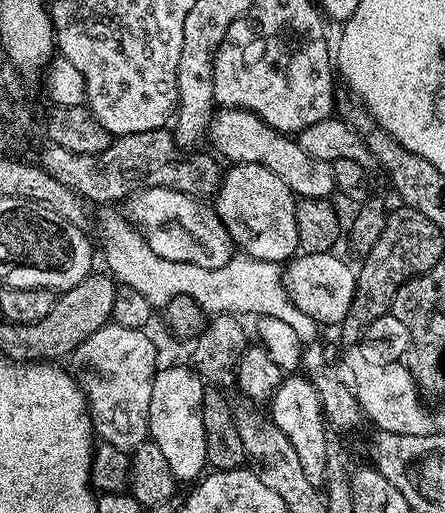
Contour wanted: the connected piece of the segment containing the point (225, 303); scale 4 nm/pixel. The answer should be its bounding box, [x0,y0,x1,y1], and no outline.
[98,205,320,344]

